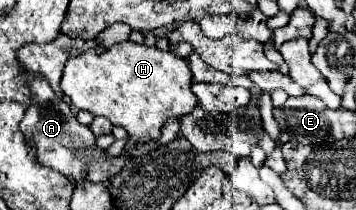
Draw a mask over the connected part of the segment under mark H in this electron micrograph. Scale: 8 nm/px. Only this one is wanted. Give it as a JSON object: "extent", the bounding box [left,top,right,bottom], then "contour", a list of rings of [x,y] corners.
{"extent":[61,40,197,144],"contour":[[[129,40],[109,50],[89,50],[69,58],[65,62],[61,90],[79,110],[105,116],[113,126],[125,128],[129,140],[135,144],[159,140],[161,128],[169,118],[179,120],[197,106],[197,96],[191,92],[191,70],[185,58]]]}

